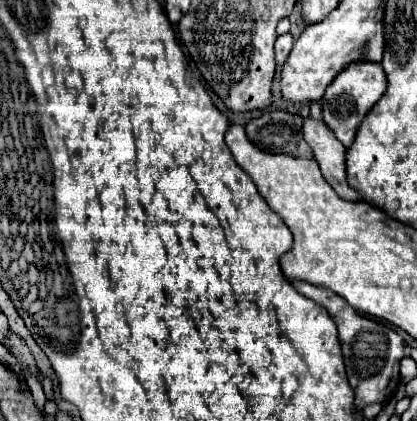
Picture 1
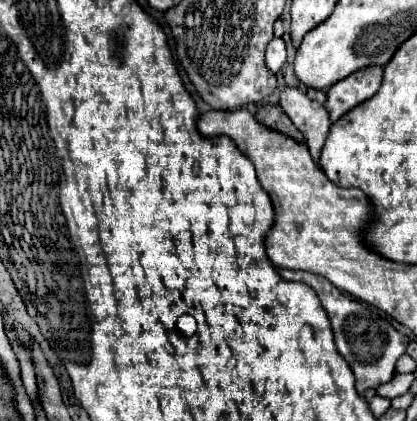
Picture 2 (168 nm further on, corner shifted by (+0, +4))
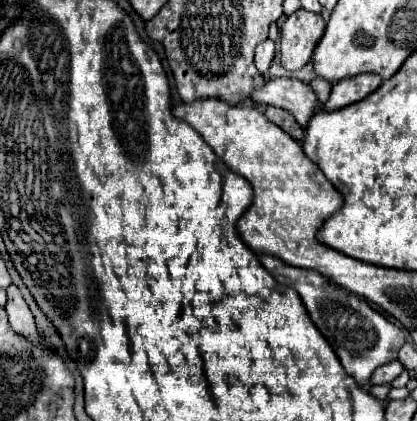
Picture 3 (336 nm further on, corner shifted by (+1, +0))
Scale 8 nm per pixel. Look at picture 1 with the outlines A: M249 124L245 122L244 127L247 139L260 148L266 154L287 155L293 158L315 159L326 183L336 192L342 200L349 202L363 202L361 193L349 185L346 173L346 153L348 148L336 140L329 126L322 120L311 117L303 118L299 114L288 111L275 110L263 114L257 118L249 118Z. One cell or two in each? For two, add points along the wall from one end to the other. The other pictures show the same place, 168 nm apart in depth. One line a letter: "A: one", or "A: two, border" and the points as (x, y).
A: two, border (304, 118), (301, 124), (301, 134), (312, 150), (314, 158)

